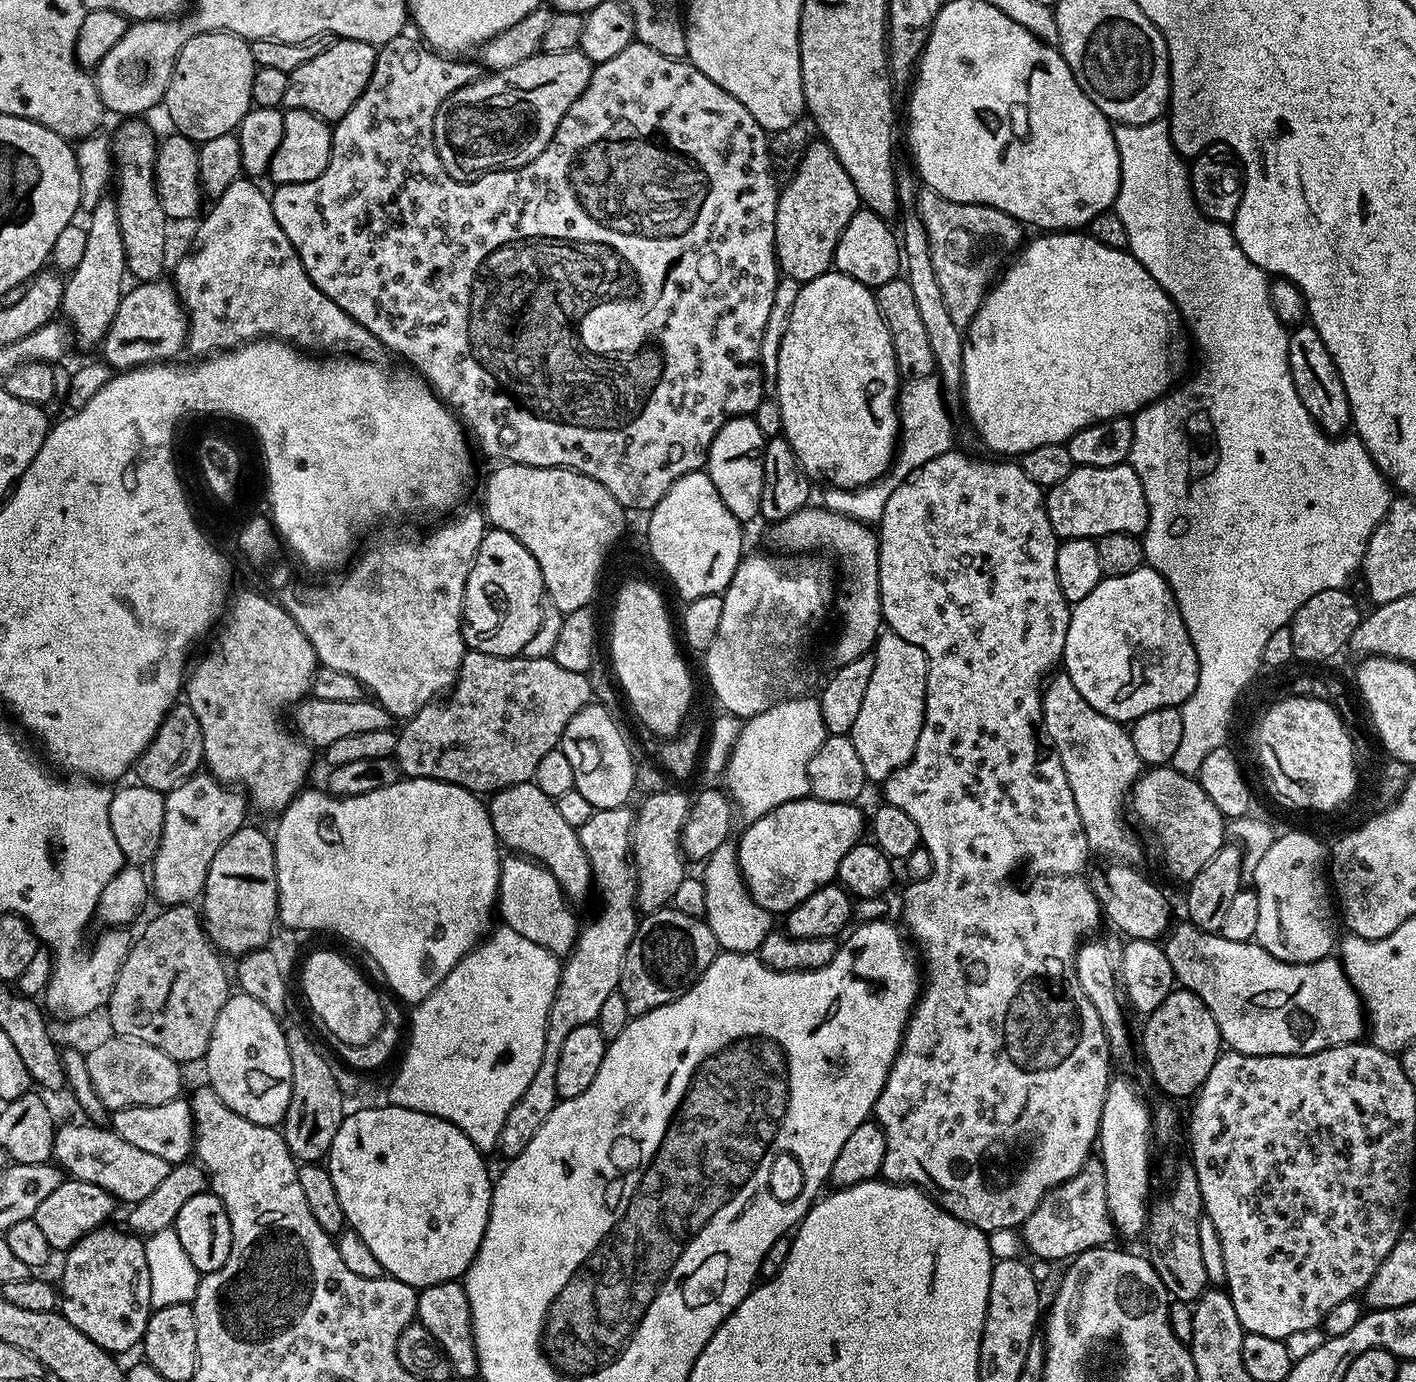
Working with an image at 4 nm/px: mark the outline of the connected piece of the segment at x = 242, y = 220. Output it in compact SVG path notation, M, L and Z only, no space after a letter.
M241 178L235 180L226 189L226 194L215 197L213 204L216 205L209 210L208 217L206 217L206 212L203 219L195 225L195 227L197 226L196 237L193 238L192 245L188 248L188 253L176 264L174 287L176 295L180 297L180 302L184 305L184 311L188 317L187 351L189 353L192 351L194 354L193 357L203 358L209 354L238 348L240 345L254 340L271 338L274 340L283 340L312 354L355 354L360 358L375 357L375 352L378 350L381 351L382 348L380 341L375 340L354 318L350 318L350 314L346 314L346 310L342 310L342 306L338 306L338 302L330 302L330 298L326 298L326 294L322 294L322 290L318 290L318 286L314 286L314 282L310 282L310 274L306 274L306 270L302 266L302 262L290 242L290 238L286 238L282 226L278 226L278 218L274 218L274 210L272 209L269 193L267 191L263 192L256 184L259 183L255 179Z

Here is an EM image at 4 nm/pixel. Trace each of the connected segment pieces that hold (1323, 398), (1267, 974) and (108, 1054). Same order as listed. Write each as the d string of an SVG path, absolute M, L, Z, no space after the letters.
M1301 323L1289 331L1288 369L1294 390L1298 390L1298 398L1302 398L1302 406L1306 406L1314 423L1333 438L1345 435L1352 428L1352 407L1346 398L1346 386L1342 386L1338 366L1330 350L1326 350L1326 342L1322 342L1318 330L1311 323Z
M1191 922L1177 923L1175 927L1167 933L1162 947L1166 958L1170 958L1170 966L1176 975L1177 985L1181 989L1192 992L1204 1003L1206 1010L1214 1018L1214 1022L1220 1031L1220 1039L1231 1051L1241 1052L1247 1056L1309 1056L1315 1052L1321 1052L1327 1048L1336 1048L1340 1044L1354 1044L1361 1039L1366 1032L1365 1007L1361 1003L1359 993L1355 986L1347 978L1341 961L1336 958L1319 960L1318 962L1306 962L1305 964L1291 964L1282 962L1274 958L1274 954L1266 951L1261 944L1255 942L1230 942L1230 938L1219 935L1215 932L1203 932L1200 928L1195 928Z
M114 1035L101 1047L96 1047L89 1052L87 1060L94 1090L108 1110L126 1106L162 1106L162 1102L170 1102L181 1095L180 1072L182 1072L182 1065L174 1058L170 1058L170 1054L162 1054L162 1050L158 1050L158 1046L150 1046L150 1042Z

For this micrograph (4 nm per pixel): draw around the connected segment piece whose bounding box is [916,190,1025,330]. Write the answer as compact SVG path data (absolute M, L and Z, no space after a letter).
M931 190L921 191L917 195L916 209L920 211L926 226L930 258L934 262L934 274L938 274L942 298L946 298L946 310L950 310L954 326L961 330L967 329L997 279L1002 265L1021 247L1025 229L1019 220L1002 210L985 204L950 202Z

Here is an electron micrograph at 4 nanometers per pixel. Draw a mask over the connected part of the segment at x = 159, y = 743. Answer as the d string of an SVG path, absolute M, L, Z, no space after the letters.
M177 702L164 716L162 726L158 726L158 734L154 734L148 749L136 759L135 779L150 790L167 794L197 775L203 764L202 726L198 726L198 718L194 718L194 710L190 710L188 703Z

